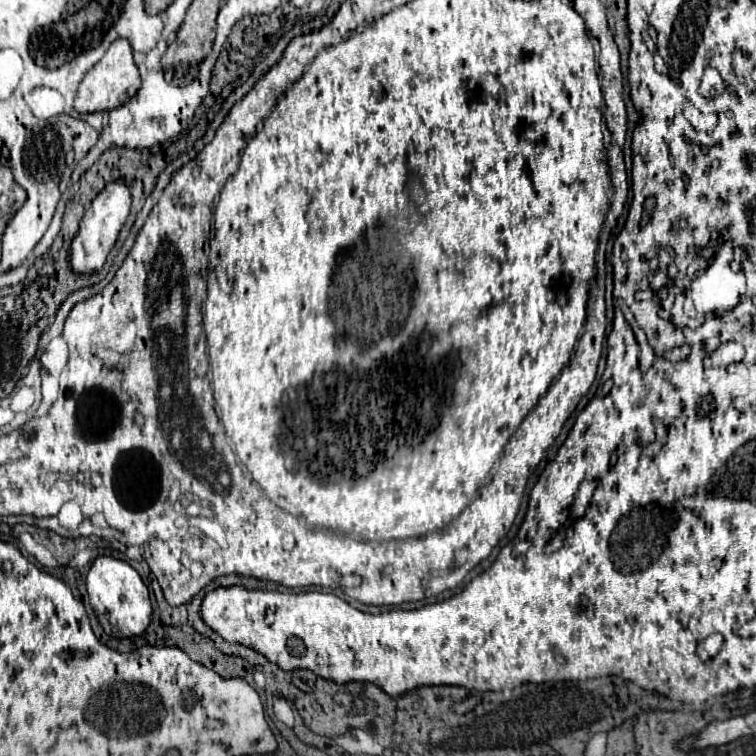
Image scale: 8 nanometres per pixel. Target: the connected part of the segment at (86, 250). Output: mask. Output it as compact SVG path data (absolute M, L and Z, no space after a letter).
M122 178L106 184L106 188L92 200L90 208L82 216L80 232L76 234L76 238L72 242L72 250L70 250L70 264L76 272L90 274L104 266L106 256L112 250L112 246L130 214L130 204L132 204L132 194L130 194L128 184Z

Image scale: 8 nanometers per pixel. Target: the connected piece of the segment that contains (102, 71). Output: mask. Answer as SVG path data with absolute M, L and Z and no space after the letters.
M116 40L108 48L108 52L102 56L102 60L84 76L84 80L78 86L78 94L74 100L74 108L80 114L88 112L104 112L104 110L114 110L122 102L128 102L140 88L140 74L132 58L132 48L130 42L126 40Z

